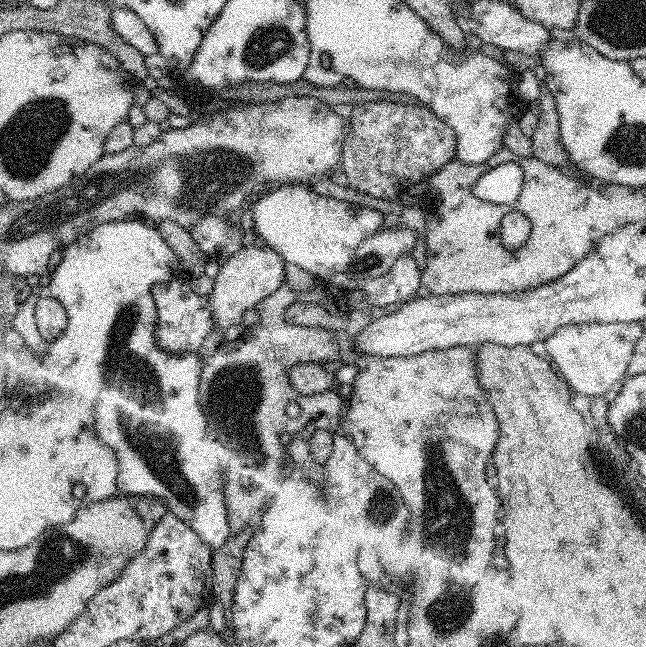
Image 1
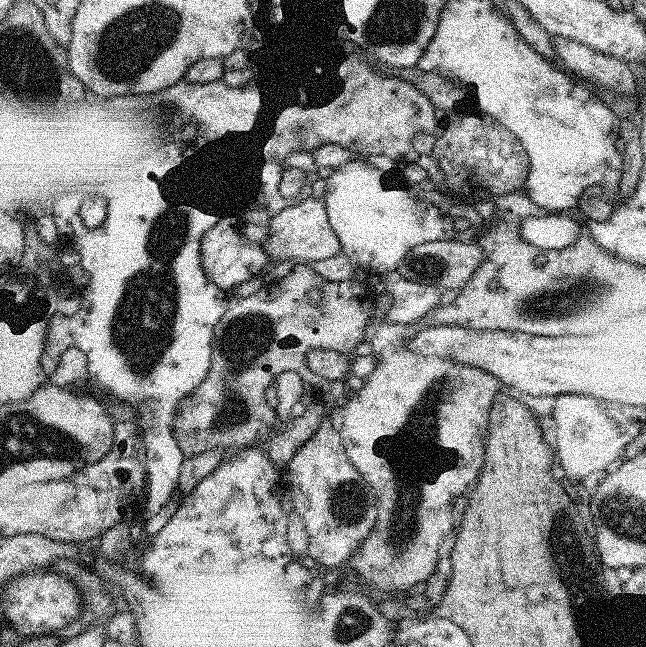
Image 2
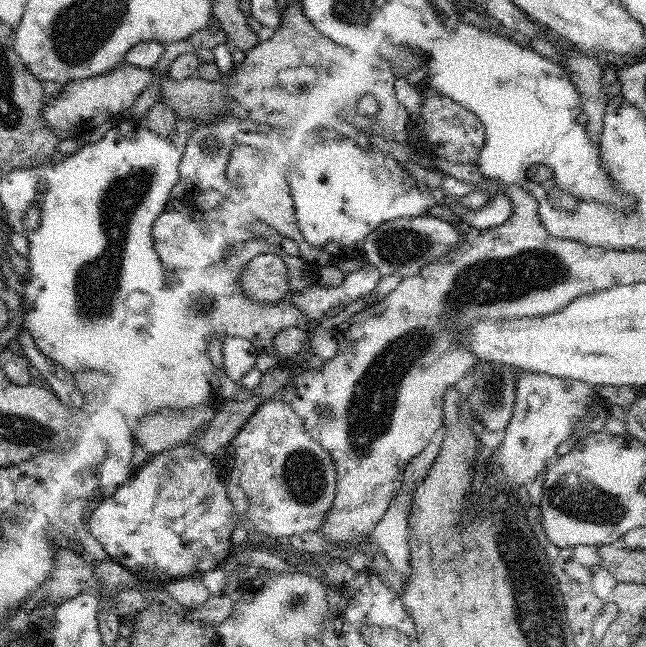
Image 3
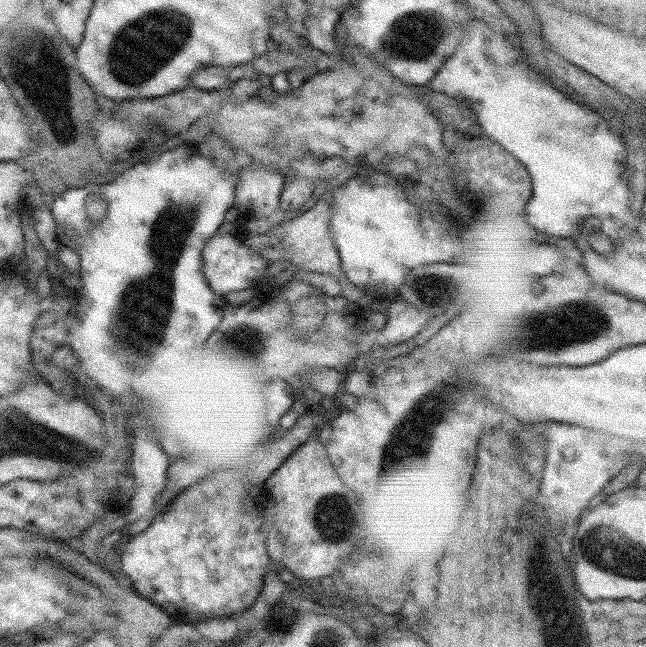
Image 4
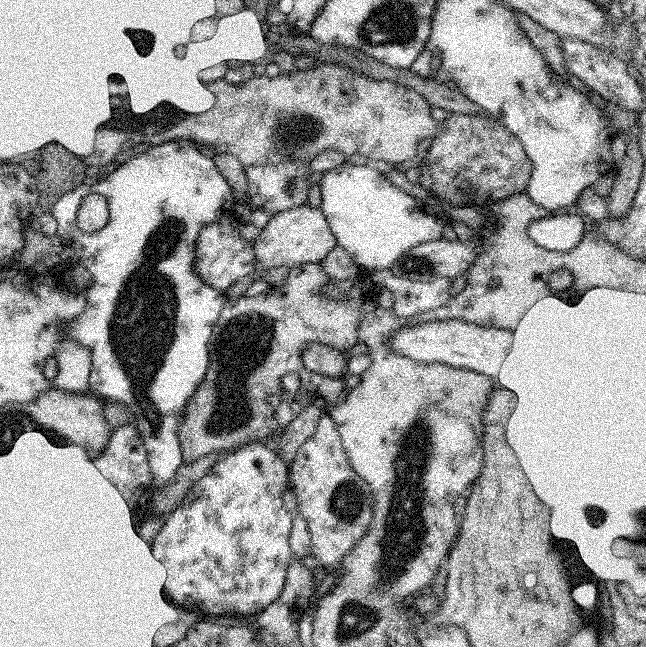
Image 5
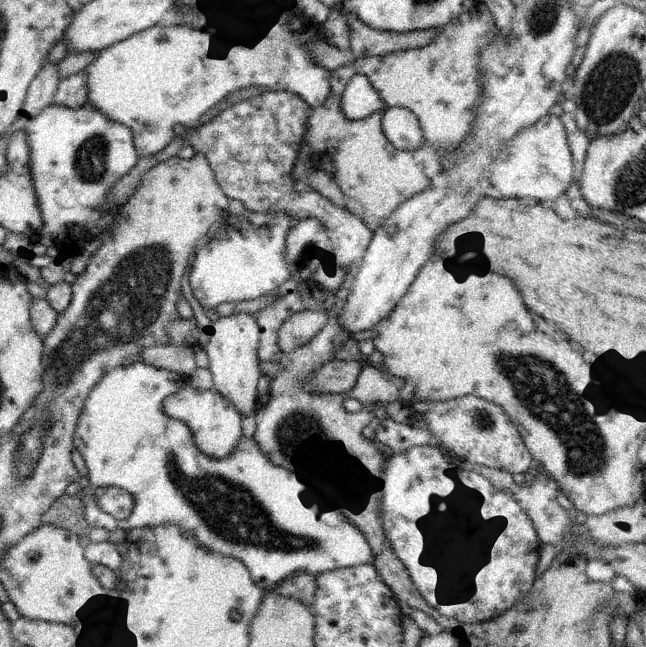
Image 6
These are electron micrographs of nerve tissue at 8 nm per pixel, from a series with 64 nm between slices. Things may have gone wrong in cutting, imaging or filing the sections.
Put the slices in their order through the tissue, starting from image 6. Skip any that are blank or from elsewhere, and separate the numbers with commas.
6, 1, 5, 2, 4, 3

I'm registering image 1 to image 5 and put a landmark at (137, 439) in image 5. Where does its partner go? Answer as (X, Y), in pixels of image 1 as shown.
(180, 521)

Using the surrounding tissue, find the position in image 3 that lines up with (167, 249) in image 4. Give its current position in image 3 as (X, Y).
(115, 227)

